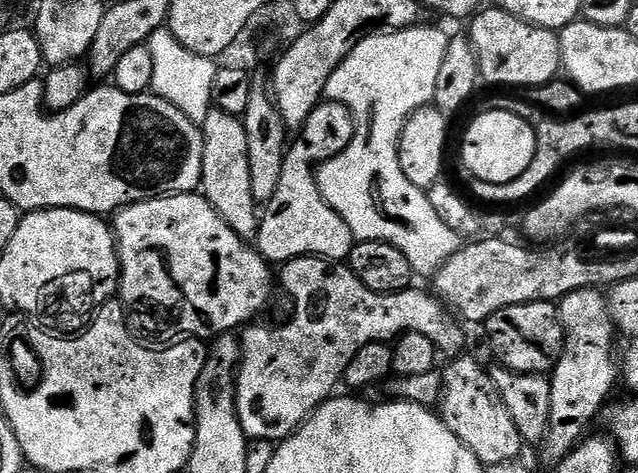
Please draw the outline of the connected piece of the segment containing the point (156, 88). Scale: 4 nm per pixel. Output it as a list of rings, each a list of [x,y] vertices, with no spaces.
[[[168,27],[155,30],[147,47],[151,50],[151,59],[155,62],[152,95],[171,102],[171,106],[191,118],[193,124],[204,125],[209,109],[214,107],[213,87],[219,67],[218,61],[214,57],[200,56],[187,50],[187,46],[183,46],[183,42],[179,42],[179,38],[175,38],[175,34],[169,31]]]

